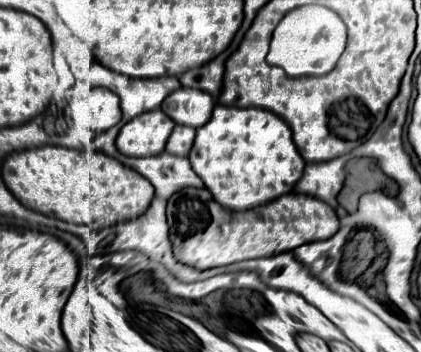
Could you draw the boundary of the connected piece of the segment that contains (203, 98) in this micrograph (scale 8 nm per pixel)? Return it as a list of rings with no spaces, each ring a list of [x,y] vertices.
[[[179,88],[171,92],[161,104],[161,110],[171,120],[193,128],[199,128],[205,122],[209,122],[213,108],[215,108],[215,98],[209,92],[195,88]]]

